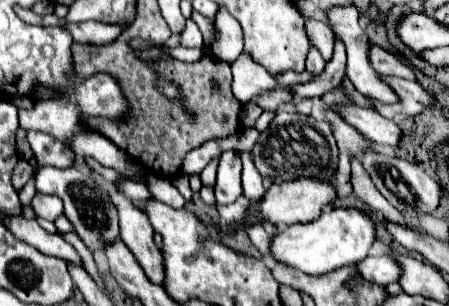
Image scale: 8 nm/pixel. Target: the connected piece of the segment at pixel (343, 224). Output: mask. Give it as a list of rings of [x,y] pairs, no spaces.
[[[334,208],[324,212],[318,220],[308,224],[294,224],[290,228],[278,228],[270,238],[270,254],[278,264],[296,268],[310,276],[322,276],[342,266],[358,264],[364,260],[374,242],[372,220],[356,208]]]

